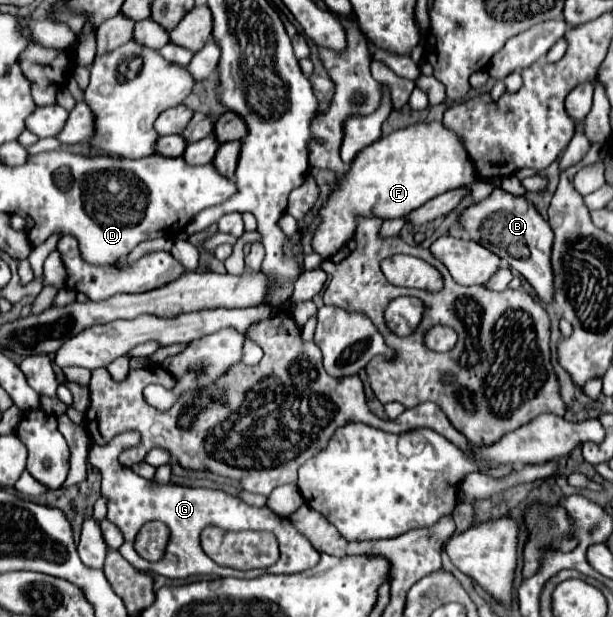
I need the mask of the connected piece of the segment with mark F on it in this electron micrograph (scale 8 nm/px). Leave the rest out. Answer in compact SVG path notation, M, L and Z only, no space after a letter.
M422 122L396 130L356 156L356 162L352 162L348 174L320 210L322 224L314 234L312 248L322 258L330 258L354 236L356 216L380 216L384 220L408 216L428 200L448 190L470 186L474 180L474 164L462 146L462 138L442 122Z

